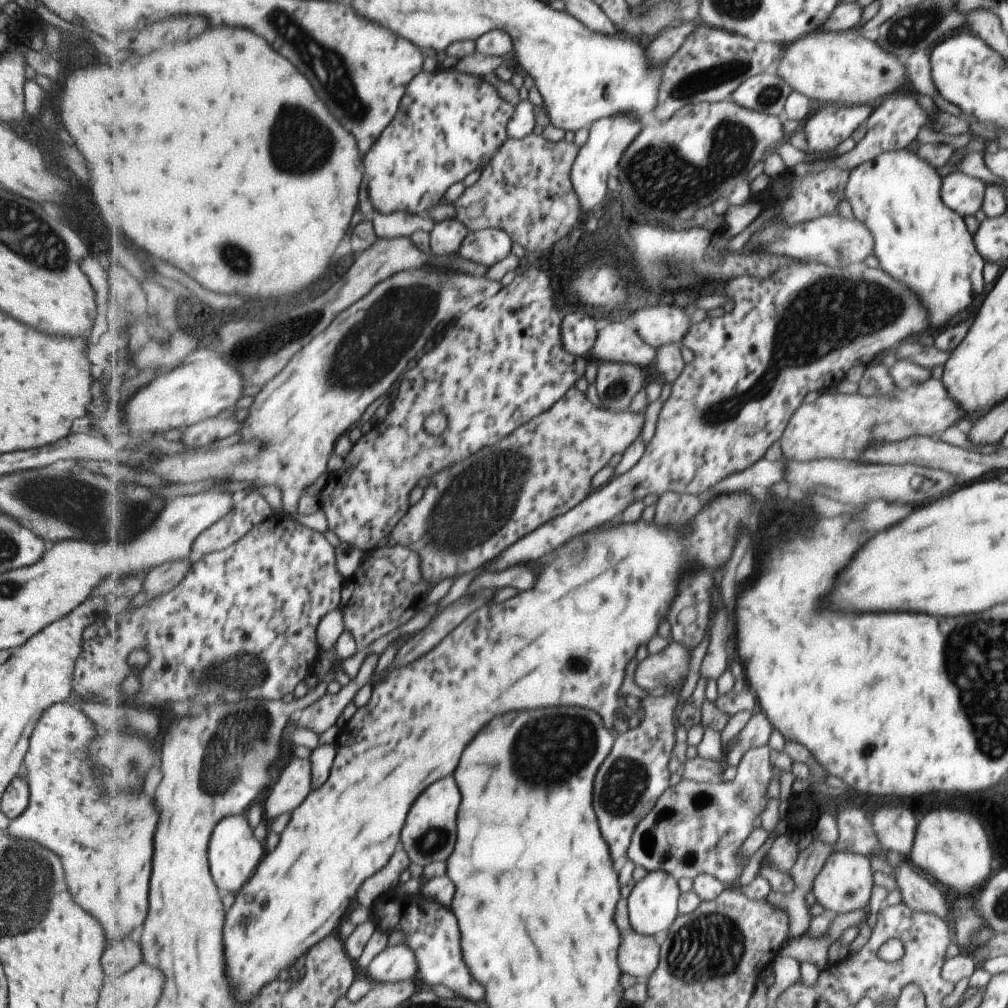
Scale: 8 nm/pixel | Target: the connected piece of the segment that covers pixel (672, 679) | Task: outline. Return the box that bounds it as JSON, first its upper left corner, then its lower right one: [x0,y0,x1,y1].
[634,642,689,694]

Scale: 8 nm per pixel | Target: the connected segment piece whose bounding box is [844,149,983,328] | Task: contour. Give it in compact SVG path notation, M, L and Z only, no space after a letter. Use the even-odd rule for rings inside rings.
M907 149L884 151L877 157L862 162L850 170L844 186L844 198L849 203L853 216L872 233L872 254L877 258L879 268L909 286L919 296L925 310L929 310L929 327L934 328L943 326L943 322L965 310L973 302L971 292L983 288L982 256L975 252L975 240L971 240L961 216L945 206L940 197L941 188L943 178L937 175L936 168L919 158L916 152Z

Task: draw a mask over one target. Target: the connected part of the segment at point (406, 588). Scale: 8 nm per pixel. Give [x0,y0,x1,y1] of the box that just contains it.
[343,546,434,650]

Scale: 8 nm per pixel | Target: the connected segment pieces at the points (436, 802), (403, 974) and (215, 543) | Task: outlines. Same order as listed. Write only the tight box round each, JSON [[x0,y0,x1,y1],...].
[[401,776,461,867],[367,944,420,983],[193,492,273,556]]

